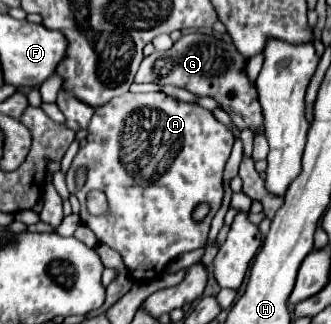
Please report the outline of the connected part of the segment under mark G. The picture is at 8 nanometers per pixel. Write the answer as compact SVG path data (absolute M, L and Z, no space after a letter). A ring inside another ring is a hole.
M193 33L193 35L183 35L169 51L159 53L159 55L149 55L143 59L135 81L137 83L167 83L167 85L175 85L175 87L183 87L193 91L197 97L215 97L219 101L219 105L231 115L233 123L239 129L251 127L253 133L263 131L263 115L261 115L261 105L257 101L257 91L255 85L247 79L245 75L245 63L247 59L243 59L239 55L237 49L233 49L233 43L221 41L219 49L217 49L219 41L211 35L203 35L203 33Z

